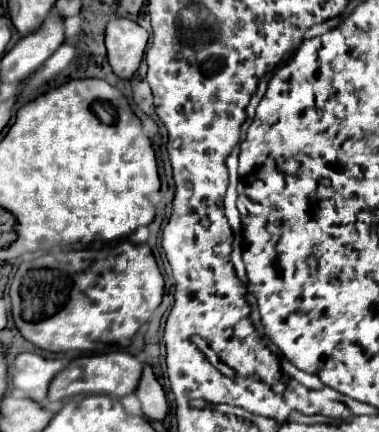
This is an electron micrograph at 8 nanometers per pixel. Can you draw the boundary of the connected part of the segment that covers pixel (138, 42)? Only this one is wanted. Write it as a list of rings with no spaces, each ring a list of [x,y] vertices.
[[[113,18],[105,30],[107,58],[119,78],[131,78],[143,58],[147,46],[147,30],[129,18]]]

